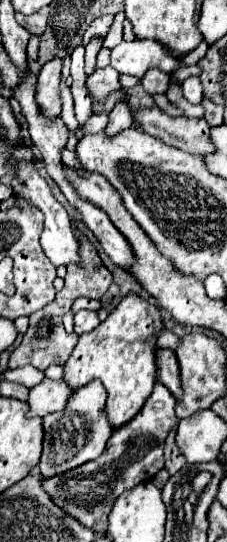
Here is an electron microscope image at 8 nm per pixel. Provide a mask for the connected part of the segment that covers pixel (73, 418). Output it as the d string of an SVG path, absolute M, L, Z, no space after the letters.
M92 381L80 387L80 391L72 393L64 411L44 417L44 451L38 463L42 477L64 473L86 461L98 459L98 455L104 453L106 441L112 435L112 427L108 427L108 415L104 415L106 397L104 385L100 381Z

